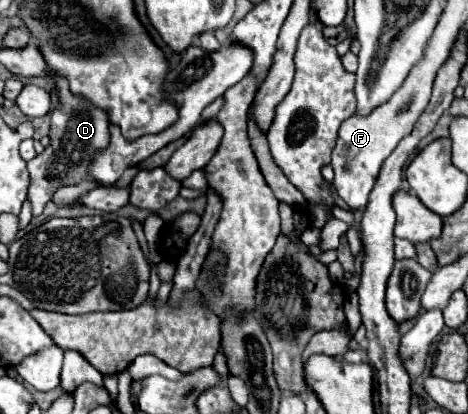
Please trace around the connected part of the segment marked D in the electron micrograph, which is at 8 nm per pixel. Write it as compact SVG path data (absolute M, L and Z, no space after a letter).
M56 78L58 106L52 110L52 126L50 126L50 146L44 148L34 160L28 162L30 186L28 200L32 204L32 216L40 216L46 202L52 200L54 192L62 186L78 184L86 178L90 158L96 150L108 144L108 114L106 110L94 106L84 96L76 96L68 88L66 78Z

